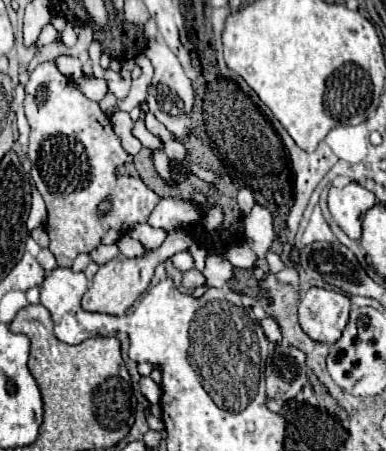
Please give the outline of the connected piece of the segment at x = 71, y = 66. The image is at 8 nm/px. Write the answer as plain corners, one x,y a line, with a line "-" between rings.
61,55
61,57
55,59
55,63
57,63
59,71
61,71
65,77
69,77
69,79
79,79
79,77
83,77
83,65
81,65
79,59

